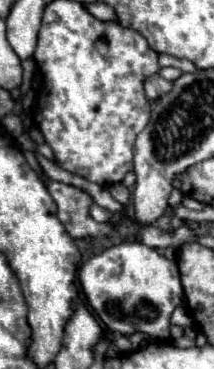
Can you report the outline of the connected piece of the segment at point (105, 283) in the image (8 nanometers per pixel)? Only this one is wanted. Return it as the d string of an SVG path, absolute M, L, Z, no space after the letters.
M120 243L90 257L80 267L78 279L100 321L122 335L142 331L154 339L170 339L170 315L176 307L186 305L176 261L142 243Z

